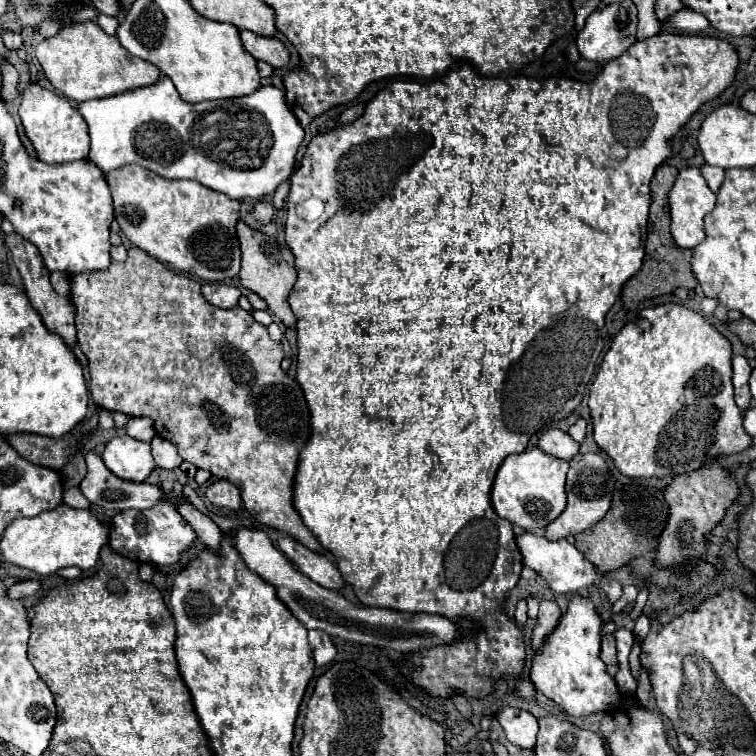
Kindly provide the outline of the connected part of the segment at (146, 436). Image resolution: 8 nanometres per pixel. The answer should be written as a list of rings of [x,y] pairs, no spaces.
[[[131,418],[125,424],[125,432],[131,438],[139,438],[139,440],[145,440],[145,442],[149,442],[155,436],[155,428],[153,428],[153,422],[149,418]]]

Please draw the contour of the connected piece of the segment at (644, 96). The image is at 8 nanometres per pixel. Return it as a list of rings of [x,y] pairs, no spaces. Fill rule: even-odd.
[[[659,32],[651,38],[645,38],[641,42],[635,42],[625,54],[621,54],[619,58],[611,60],[609,64],[603,66],[603,70],[595,76],[593,82],[589,84],[581,84],[577,90],[577,82],[575,80],[567,80],[567,78],[547,78],[547,80],[535,80],[535,78],[485,78],[479,76],[467,62],[461,64],[459,70],[451,70],[447,72],[443,78],[439,80],[429,80],[429,82],[393,82],[389,84],[385,90],[381,90],[365,108],[365,112],[351,124],[337,124],[331,130],[323,130],[319,132],[307,146],[299,166],[293,170],[293,176],[289,178],[291,188],[289,188],[289,198],[287,198],[287,222],[285,222],[285,240],[295,256],[295,270],[297,270],[297,282],[293,286],[293,290],[289,292],[289,304],[291,310],[297,318],[297,382],[303,390],[303,396],[307,400],[309,412],[311,412],[311,436],[307,440],[307,444],[301,448],[301,456],[299,456],[299,466],[293,478],[293,506],[299,512],[299,516],[303,518],[305,526],[313,532],[313,536],[319,540],[319,544],[333,556],[333,560],[337,562],[337,568],[343,576],[343,580],[353,586],[355,596],[361,600],[361,604],[371,606],[371,608],[389,608],[389,610],[399,610],[399,612],[409,612],[409,614],[417,614],[417,612],[425,612],[425,614],[441,614],[449,620],[453,620],[455,624],[461,624],[461,620],[469,620],[479,624],[475,636],[467,636],[465,640],[455,638],[451,644],[441,644],[435,648],[423,648],[417,652],[409,654],[407,662],[399,662],[395,664],[399,674],[403,674],[409,682],[413,682],[423,694],[431,696],[431,698],[449,698],[453,694],[465,694],[471,698],[485,698],[489,694],[495,692],[495,682],[503,680],[503,678],[519,678],[525,670],[525,658],[527,658],[527,648],[523,644],[523,628],[517,626],[515,620],[511,620],[505,610],[503,604],[509,596],[509,590],[515,588],[515,584],[519,582],[519,574],[521,574],[521,552],[515,544],[515,534],[513,534],[513,526],[507,520],[501,520],[497,516],[497,512],[493,510],[491,504],[491,486],[495,480],[495,474],[501,466],[501,462],[509,456],[509,454],[521,454],[527,444],[529,438],[533,436],[533,432],[541,430],[545,424],[563,420],[569,412],[573,412],[585,392],[585,386],[589,384],[593,372],[595,372],[595,364],[601,356],[603,350],[603,338],[601,338],[601,328],[605,326],[605,314],[607,310],[615,304],[623,284],[637,274],[637,270],[641,268],[645,256],[645,240],[647,234],[647,212],[649,212],[649,182],[655,174],[655,170],[661,166],[661,162],[669,156],[671,146],[669,146],[669,138],[681,130],[681,126],[691,118],[691,114],[705,102],[717,98],[735,78],[735,70],[739,64],[739,56],[737,56],[737,48],[721,38],[709,36],[709,34],[669,34],[669,32]]]

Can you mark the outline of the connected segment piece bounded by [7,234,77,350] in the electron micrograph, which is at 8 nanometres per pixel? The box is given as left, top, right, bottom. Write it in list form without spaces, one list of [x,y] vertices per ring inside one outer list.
[[[9,234],[7,236],[7,246],[13,254],[13,262],[15,266],[19,268],[21,276],[23,276],[23,282],[25,282],[25,294],[31,302],[31,306],[39,312],[45,328],[49,332],[55,332],[57,336],[61,336],[61,340],[73,350],[75,344],[77,344],[77,330],[75,330],[75,310],[73,310],[73,304],[69,300],[69,296],[59,296],[53,288],[51,288],[51,282],[49,282],[49,270],[45,268],[43,260],[39,258],[39,250],[35,244],[31,244],[29,240],[25,240],[23,236],[19,234]]]

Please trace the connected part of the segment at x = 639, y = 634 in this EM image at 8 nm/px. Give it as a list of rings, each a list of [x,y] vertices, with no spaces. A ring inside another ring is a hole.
[[[641,614],[636,620],[633,629],[635,639],[642,642],[646,637],[646,635],[648,634],[649,630],[650,630],[650,622],[644,614]]]

